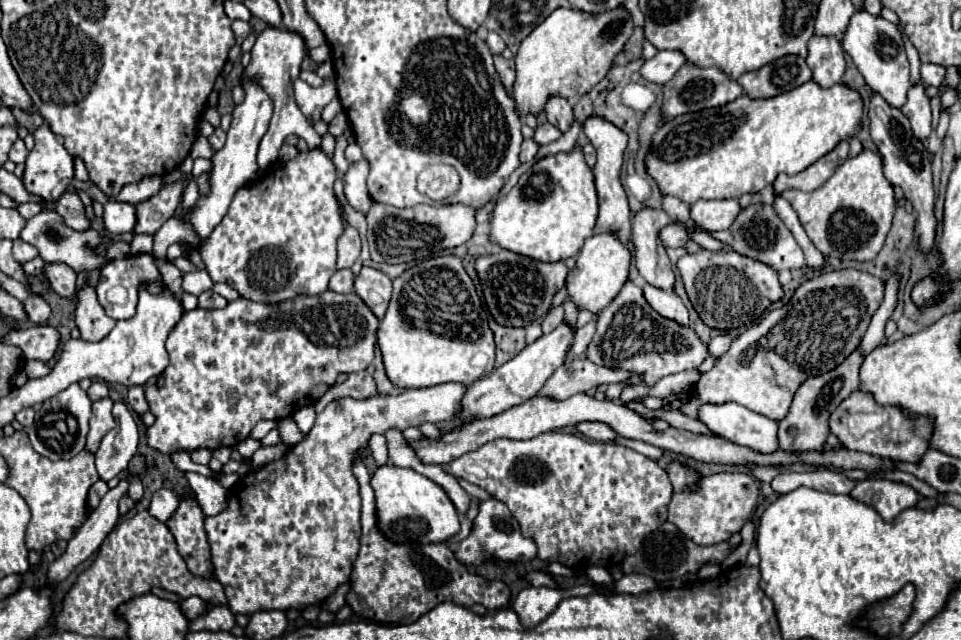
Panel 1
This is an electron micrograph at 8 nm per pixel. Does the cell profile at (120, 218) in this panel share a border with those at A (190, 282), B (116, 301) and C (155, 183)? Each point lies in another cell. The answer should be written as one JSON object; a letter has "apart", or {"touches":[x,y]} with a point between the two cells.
{"A":"apart","B":"apart","C":{"touches":[124,201]}}

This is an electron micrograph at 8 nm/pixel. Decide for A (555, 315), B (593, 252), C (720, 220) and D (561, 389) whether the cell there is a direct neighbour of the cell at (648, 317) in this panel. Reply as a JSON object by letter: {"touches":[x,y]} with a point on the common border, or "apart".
{"A":"apart","B":{"touches":[614,297]},"C":"apart","D":{"touches":[611,366]}}

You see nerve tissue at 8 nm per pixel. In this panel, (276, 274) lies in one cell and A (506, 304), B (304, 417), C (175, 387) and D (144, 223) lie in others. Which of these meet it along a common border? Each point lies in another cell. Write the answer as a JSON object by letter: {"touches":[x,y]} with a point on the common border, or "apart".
{"A":"apart","B":"apart","C":{"touches":[280,302]},"D":{"touches":[164,222]}}

